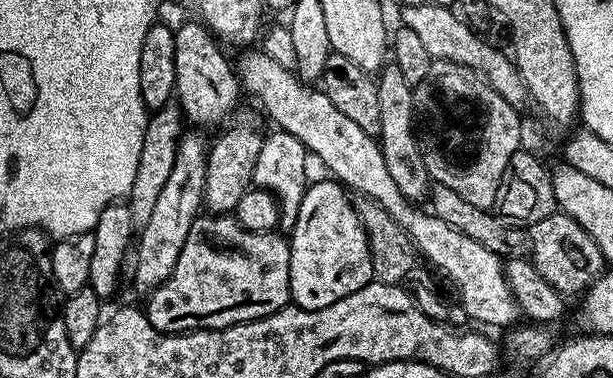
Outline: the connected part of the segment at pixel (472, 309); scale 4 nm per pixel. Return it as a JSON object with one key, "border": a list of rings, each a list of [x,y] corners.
{"border":[[[247,50],[240,62],[237,62],[237,72],[241,81],[242,89],[259,98],[265,112],[274,120],[276,127],[287,134],[295,134],[299,142],[303,142],[306,153],[318,156],[325,163],[325,168],[332,179],[340,182],[346,189],[360,194],[362,197],[374,200],[399,226],[406,232],[413,241],[413,247],[422,257],[430,260],[432,267],[438,272],[441,271],[451,283],[457,287],[456,295],[459,297],[459,303],[470,321],[478,320],[481,324],[490,324],[493,328],[505,328],[508,324],[516,325],[519,320],[519,309],[511,286],[505,277],[505,266],[502,257],[497,256],[487,246],[479,246],[475,238],[467,238],[463,230],[455,230],[455,226],[447,226],[443,218],[433,215],[432,211],[425,212],[414,201],[408,200],[395,186],[395,178],[391,178],[391,173],[387,170],[387,162],[381,153],[380,143],[370,133],[364,132],[356,122],[351,122],[347,114],[342,114],[339,109],[327,98],[327,94],[313,86],[306,86],[301,77],[294,74],[290,69],[278,66],[272,58],[267,58],[267,54],[260,50]]]}

